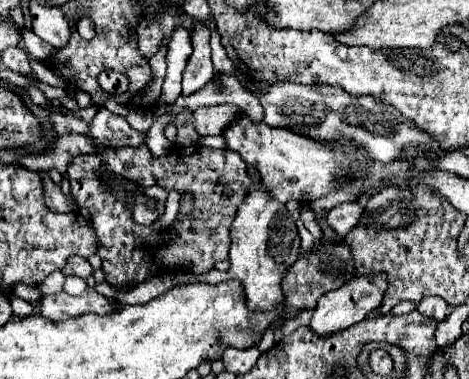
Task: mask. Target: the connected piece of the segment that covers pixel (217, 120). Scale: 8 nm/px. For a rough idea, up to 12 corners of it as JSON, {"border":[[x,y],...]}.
{"border":[[236,104],[194,110],[200,136],[222,134],[244,110]]}

